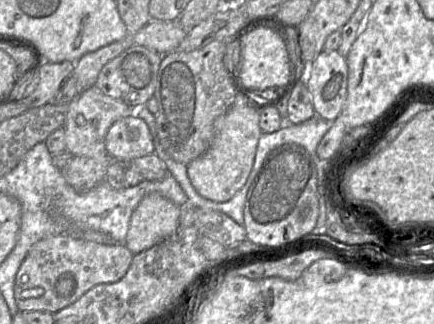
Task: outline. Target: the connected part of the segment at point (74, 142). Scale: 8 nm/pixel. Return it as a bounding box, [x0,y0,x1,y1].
[63,86,132,157]

